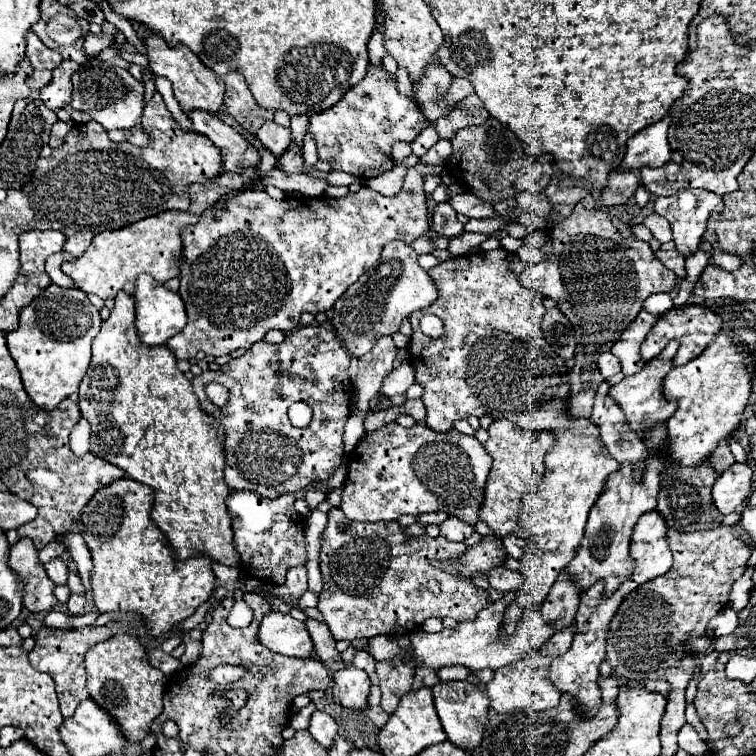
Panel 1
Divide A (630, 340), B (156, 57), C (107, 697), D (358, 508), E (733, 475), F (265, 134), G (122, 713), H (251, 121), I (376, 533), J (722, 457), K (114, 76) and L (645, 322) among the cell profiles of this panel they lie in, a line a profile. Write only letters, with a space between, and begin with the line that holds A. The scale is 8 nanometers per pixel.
A L
B
C G
D
E
F
H
I
J
K

